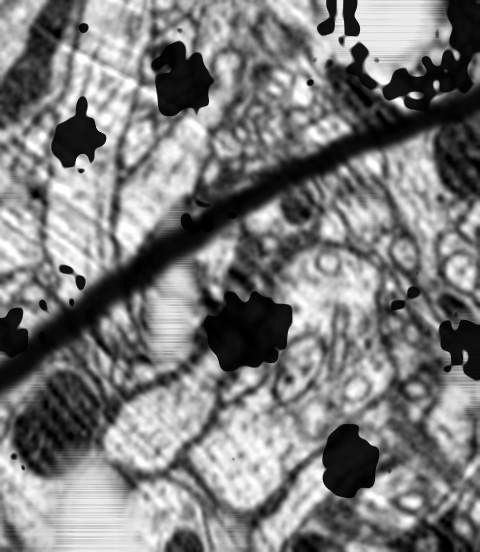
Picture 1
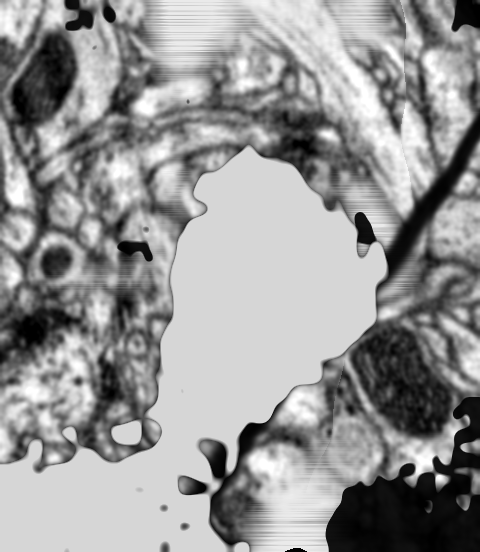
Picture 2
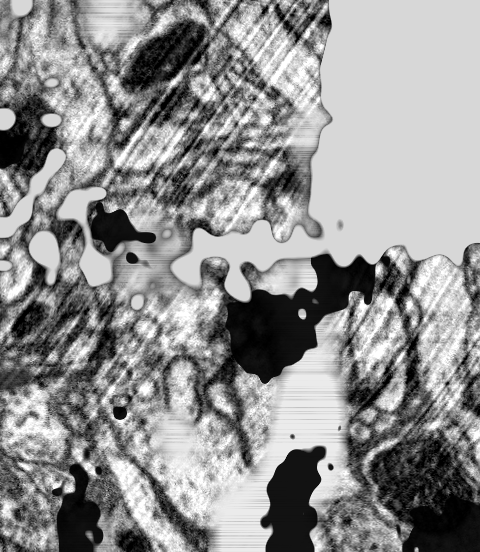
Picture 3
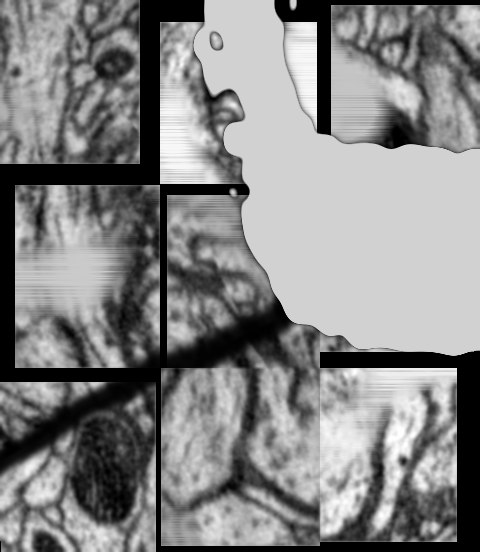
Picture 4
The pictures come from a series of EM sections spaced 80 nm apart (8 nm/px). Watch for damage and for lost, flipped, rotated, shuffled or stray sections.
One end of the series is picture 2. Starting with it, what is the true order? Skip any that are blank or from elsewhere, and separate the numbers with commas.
2, 3, 1, 4

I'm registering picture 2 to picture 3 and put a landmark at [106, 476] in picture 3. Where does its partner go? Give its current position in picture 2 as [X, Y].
[116, 454]

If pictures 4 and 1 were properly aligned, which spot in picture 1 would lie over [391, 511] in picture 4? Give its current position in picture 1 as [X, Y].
[295, 528]

